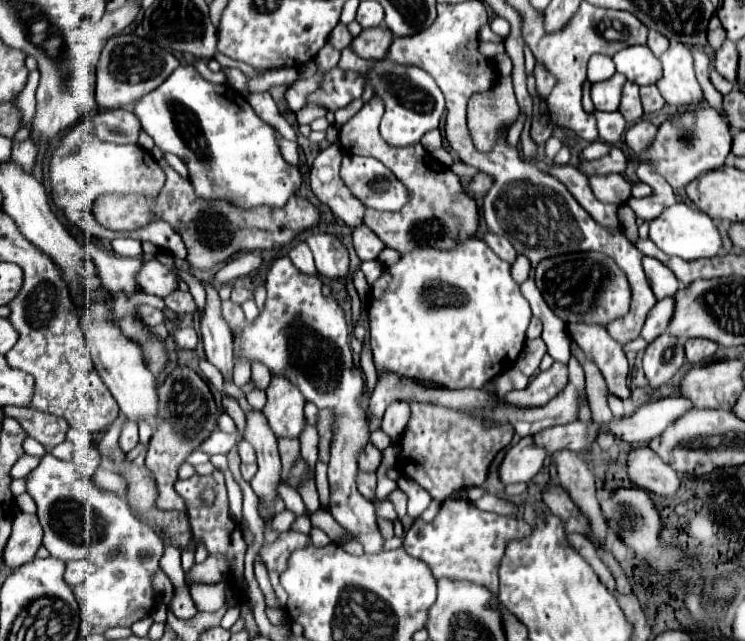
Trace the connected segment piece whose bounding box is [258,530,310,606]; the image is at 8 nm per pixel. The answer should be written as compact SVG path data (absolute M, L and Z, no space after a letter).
M288 530L288 532L282 532L280 538L274 542L274 544L264 544L260 548L260 560L264 562L266 570L268 570L268 576L270 576L270 582L272 582L272 588L278 596L278 600L282 602L282 606L286 604L286 590L280 586L280 574L286 570L288 566L288 558L294 550L300 550L300 548L306 548L310 544L310 536L308 534L302 534L302 532L294 532L294 530Z

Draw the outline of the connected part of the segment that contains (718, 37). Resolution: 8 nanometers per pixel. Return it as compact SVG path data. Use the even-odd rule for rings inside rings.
M714 14L714 16L710 18L710 24L708 24L708 44L710 44L714 50L718 50L718 48L724 44L724 40L726 40L726 30L724 30L724 26L720 24L718 16Z

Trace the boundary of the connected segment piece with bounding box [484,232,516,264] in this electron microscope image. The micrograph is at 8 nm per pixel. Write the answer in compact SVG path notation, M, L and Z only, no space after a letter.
M488 232L488 234L484 236L484 242L486 242L486 244L496 252L496 256L500 256L504 262L514 264L514 260L516 260L516 250L514 250L514 246L512 246L506 238L500 238L500 236Z

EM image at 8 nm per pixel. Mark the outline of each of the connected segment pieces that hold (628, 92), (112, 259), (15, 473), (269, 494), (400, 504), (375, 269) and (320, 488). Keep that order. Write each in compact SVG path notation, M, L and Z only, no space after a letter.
M626 82L624 92L622 92L622 102L620 102L620 114L626 118L628 124L634 124L642 118L642 104L640 104L640 94L638 86L632 82Z
M86 244L84 250L94 260L98 274L102 278L102 284L112 290L114 294L126 294L134 296L140 286L136 282L136 274L142 268L142 258L118 258L116 254L108 254L104 248L96 244Z
M22 454L22 456L16 460L16 464L12 466L10 476L12 476L12 478L24 478L24 476L26 476L26 474L30 474L30 472L32 472L32 468L36 468L38 464L40 464L40 458L38 458L38 456Z
M246 410L246 428L244 438L254 446L254 452L258 456L258 472L250 486L254 488L256 496L264 500L266 506L272 506L274 498L278 496L276 484L280 482L280 456L278 456L278 444L276 436L270 430L262 410Z
M394 490L394 492L388 494L388 500L392 502L398 518L404 518L404 516L406 516L406 500L408 500L406 494L404 494L402 490Z
M377 260L361 262L360 269L364 273L370 288L373 283L381 276L383 272L383 265Z
M317 461L315 465L315 477L316 477L316 487L319 494L320 504L326 506L329 504L329 483L327 477L328 465L326 463Z

